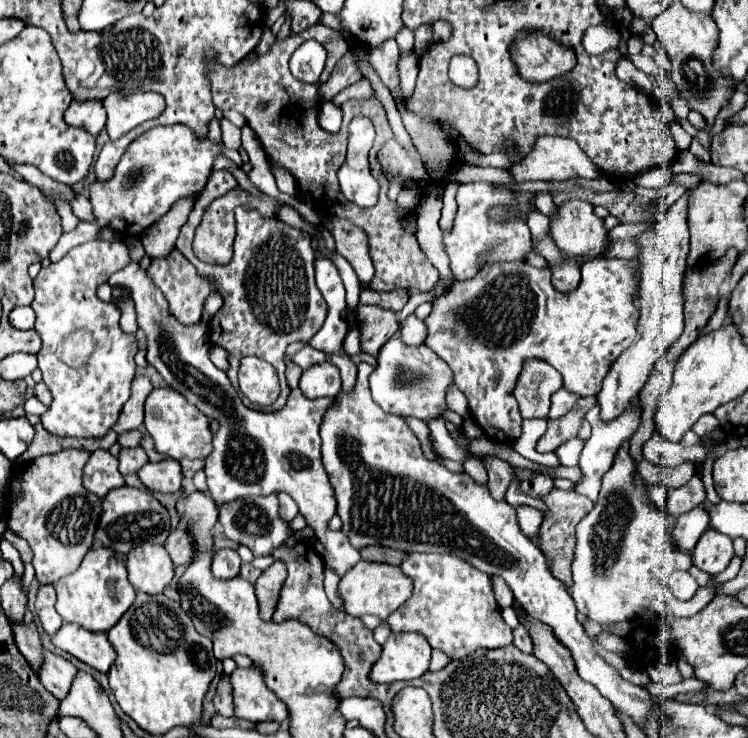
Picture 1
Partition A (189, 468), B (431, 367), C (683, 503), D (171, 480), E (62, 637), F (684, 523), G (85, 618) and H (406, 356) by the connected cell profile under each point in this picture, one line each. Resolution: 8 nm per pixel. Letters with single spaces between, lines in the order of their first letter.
A
B H
C
D
E
F
G

